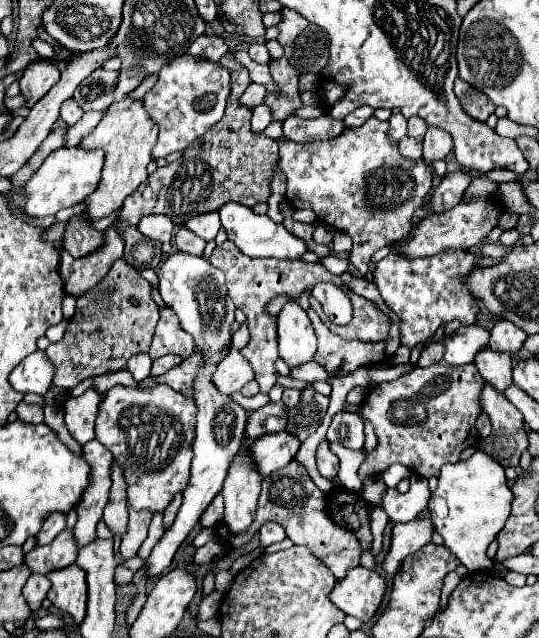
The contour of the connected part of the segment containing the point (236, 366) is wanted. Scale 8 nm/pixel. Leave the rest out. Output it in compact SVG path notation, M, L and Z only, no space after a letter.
M232 350L230 356L218 364L218 372L214 374L216 388L226 394L238 392L250 380L254 380L254 368L238 350Z

